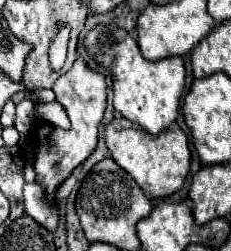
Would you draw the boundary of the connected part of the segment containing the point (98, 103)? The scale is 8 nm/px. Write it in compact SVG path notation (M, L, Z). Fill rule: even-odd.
M77 57L73 67L63 77L57 79L57 83L53 85L53 93L55 93L55 101L63 105L63 109L71 121L71 129L65 131L61 127L51 127L48 123L43 123L35 131L35 135L31 134L35 150L33 163L35 183L43 185L47 199L53 199L55 191L71 175L71 171L75 167L79 167L93 153L93 149L97 145L97 127L103 119L103 111L107 105L105 77L99 75L97 71L91 71L81 57ZM42 133L45 145L42 145Z

